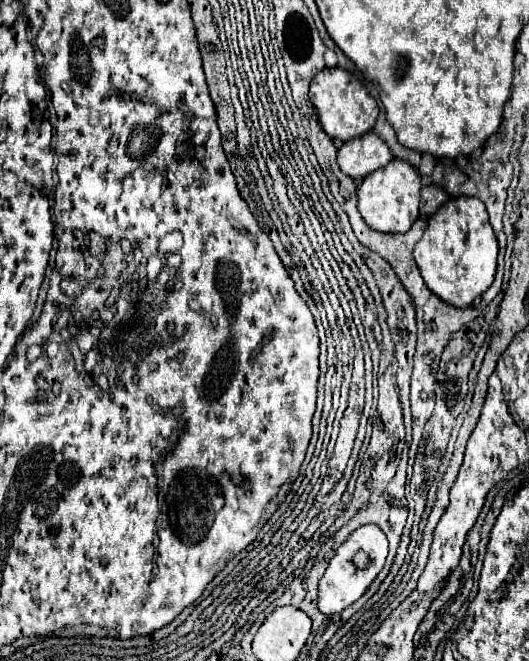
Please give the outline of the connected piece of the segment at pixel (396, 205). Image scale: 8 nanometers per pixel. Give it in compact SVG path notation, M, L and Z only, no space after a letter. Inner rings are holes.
M391 159L385 167L367 175L363 183L357 187L357 205L365 223L381 233L405 233L411 229L415 219L419 217L419 191L421 177L417 169L401 159Z

